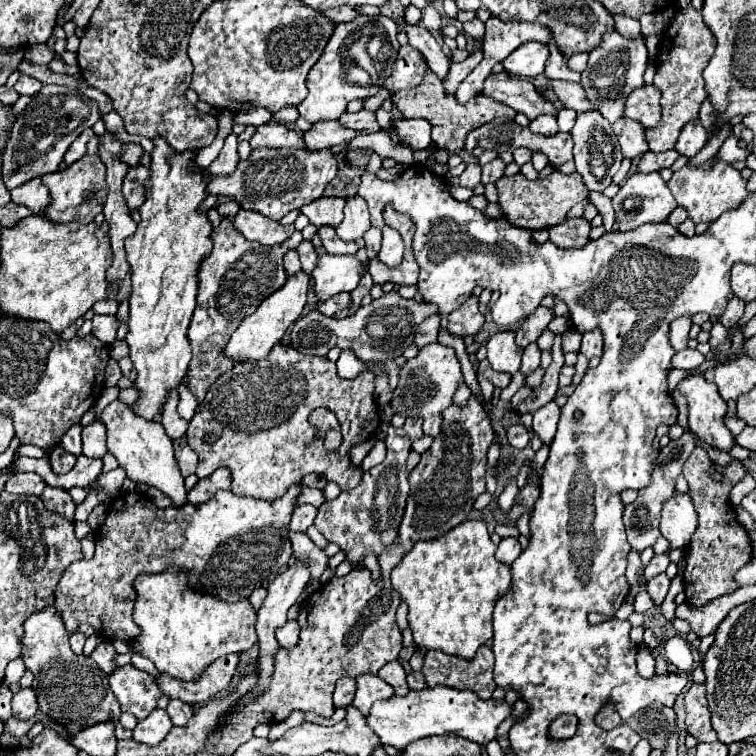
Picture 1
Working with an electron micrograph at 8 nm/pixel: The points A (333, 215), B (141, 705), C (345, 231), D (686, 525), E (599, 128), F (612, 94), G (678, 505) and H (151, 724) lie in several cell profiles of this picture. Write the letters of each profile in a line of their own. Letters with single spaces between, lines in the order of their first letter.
A
B
C
D G
E
F
H

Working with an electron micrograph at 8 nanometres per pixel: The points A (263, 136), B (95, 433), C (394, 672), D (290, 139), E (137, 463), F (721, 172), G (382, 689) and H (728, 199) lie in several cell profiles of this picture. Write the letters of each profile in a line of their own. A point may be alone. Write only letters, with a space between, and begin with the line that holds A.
A D
B
C
E
F H
G

